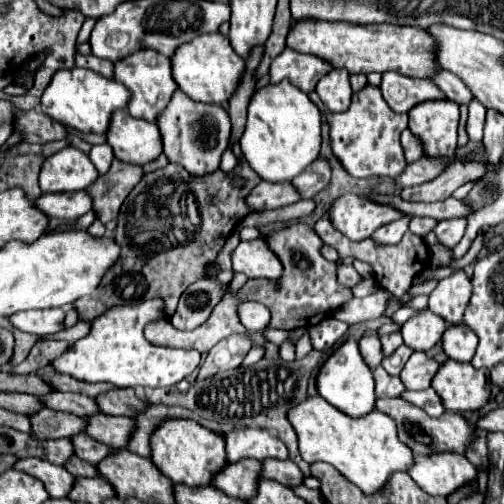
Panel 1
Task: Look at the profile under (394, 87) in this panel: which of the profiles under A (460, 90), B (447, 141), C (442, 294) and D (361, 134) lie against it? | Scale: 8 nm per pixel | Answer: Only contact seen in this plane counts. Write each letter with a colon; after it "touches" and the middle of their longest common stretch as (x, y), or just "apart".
A: touches (437, 87)
B: touches (424, 100)
C: apart
D: touches (388, 104)

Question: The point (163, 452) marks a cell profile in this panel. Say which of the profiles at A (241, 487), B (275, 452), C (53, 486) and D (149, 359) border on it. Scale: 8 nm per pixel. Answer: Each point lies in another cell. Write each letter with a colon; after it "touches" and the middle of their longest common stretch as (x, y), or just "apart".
A: touches (219, 473)
B: touches (225, 449)
C: apart
D: apart

